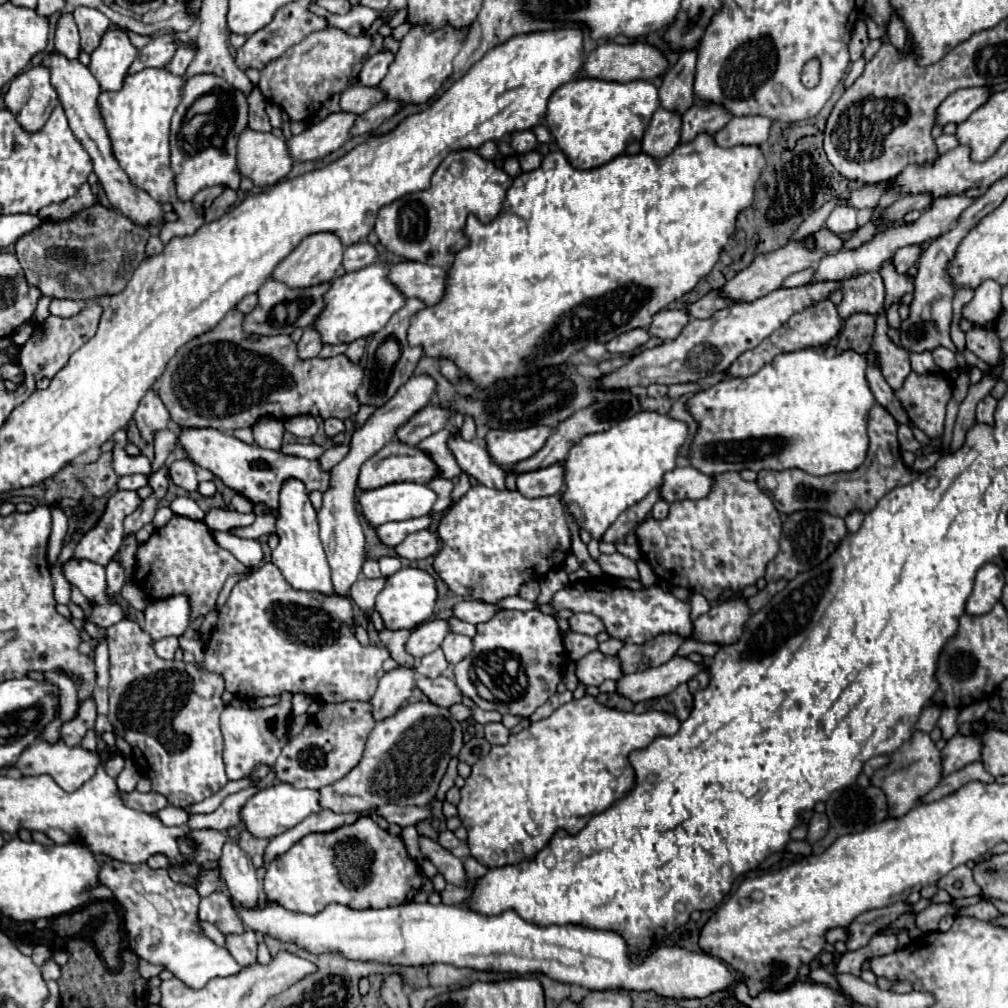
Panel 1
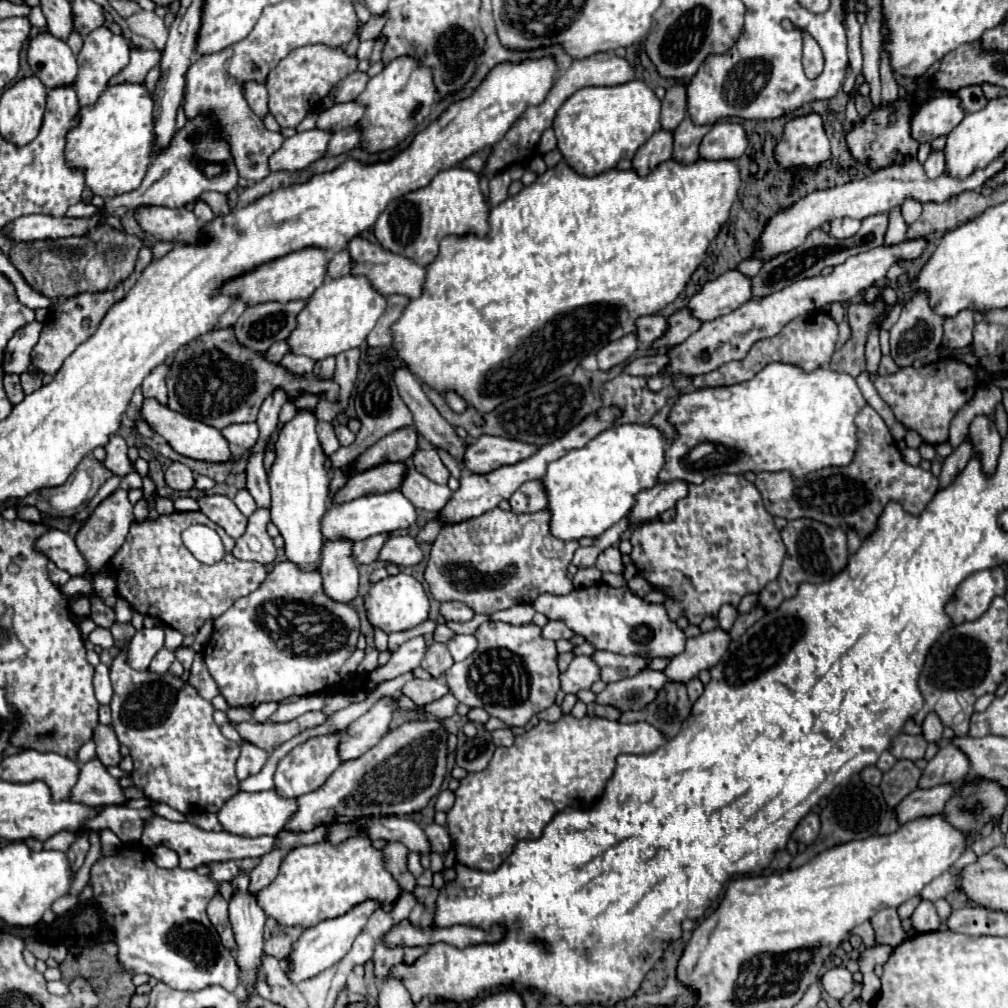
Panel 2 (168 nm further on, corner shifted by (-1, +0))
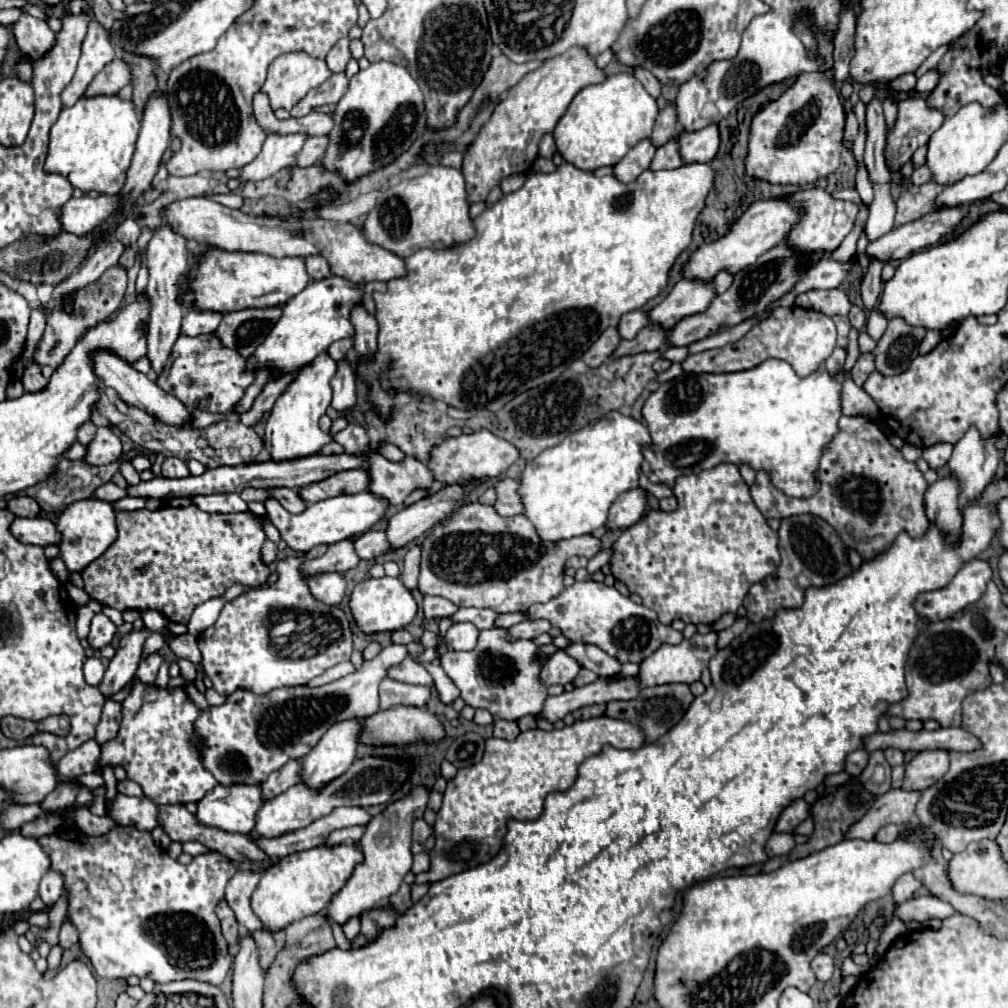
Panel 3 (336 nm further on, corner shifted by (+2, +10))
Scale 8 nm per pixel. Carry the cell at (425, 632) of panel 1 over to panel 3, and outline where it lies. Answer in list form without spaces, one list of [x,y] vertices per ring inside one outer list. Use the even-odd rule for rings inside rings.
[[[393,644],[393,646],[385,646],[377,658],[369,660],[369,662],[363,662],[363,666],[359,670],[355,670],[353,674],[349,676],[343,676],[339,680],[333,680],[329,684],[323,684],[323,686],[317,686],[317,688],[311,688],[311,686],[291,686],[291,688],[277,688],[277,690],[271,690],[269,694],[249,694],[249,690],[237,690],[233,692],[231,696],[227,696],[227,700],[221,704],[221,706],[209,706],[207,710],[201,710],[197,722],[193,724],[193,732],[195,736],[199,736],[203,742],[201,742],[201,762],[205,766],[205,770],[209,770],[213,774],[213,778],[217,778],[217,782],[221,786],[235,786],[235,784],[249,784],[249,782],[265,782],[265,778],[273,772],[273,770],[279,770],[285,762],[289,762],[289,758],[303,758],[309,754],[309,750],[321,740],[321,736],[325,734],[325,730],[329,730],[329,726],[337,724],[337,722],[343,722],[345,718],[367,718],[371,714],[375,714],[379,710],[379,684],[381,680],[387,676],[387,668],[389,666],[395,666],[399,664],[403,658],[407,656],[407,646],[403,644]]]

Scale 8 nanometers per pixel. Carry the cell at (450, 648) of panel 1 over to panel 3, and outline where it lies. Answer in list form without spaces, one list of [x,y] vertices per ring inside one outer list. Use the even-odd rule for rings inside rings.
[[[455,622],[445,634],[445,642],[453,650],[473,650],[477,638],[479,638],[479,630],[469,622]]]

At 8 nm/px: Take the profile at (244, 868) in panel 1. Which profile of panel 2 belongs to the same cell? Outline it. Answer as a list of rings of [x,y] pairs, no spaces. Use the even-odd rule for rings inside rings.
[[[240,870],[232,880],[230,880],[234,892],[230,896],[230,922],[232,922],[232,930],[236,934],[236,942],[238,942],[238,952],[236,952],[236,962],[240,968],[240,980],[242,982],[254,982],[256,970],[260,966],[260,958],[264,954],[264,940],[262,940],[262,932],[264,932],[264,922],[266,922],[266,912],[258,906],[256,902],[256,894],[250,892],[250,876],[246,870]]]

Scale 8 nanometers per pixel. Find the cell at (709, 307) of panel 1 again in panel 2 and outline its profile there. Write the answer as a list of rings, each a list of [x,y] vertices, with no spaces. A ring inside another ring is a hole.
[[[682,308],[668,318],[668,332],[660,340],[654,342],[654,348],[676,346],[676,344],[684,342],[690,334],[694,334],[698,328],[700,328],[700,320],[696,316],[692,316],[690,308]]]

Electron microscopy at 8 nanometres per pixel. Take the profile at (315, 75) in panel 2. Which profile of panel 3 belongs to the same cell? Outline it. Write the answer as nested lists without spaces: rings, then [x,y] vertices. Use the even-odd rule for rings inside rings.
[[[289,52],[289,54],[283,54],[273,60],[273,64],[269,66],[267,80],[261,90],[269,96],[273,110],[277,110],[277,108],[291,110],[311,88],[321,86],[329,76],[331,76],[331,72],[329,72],[325,60],[317,60],[305,52]]]

